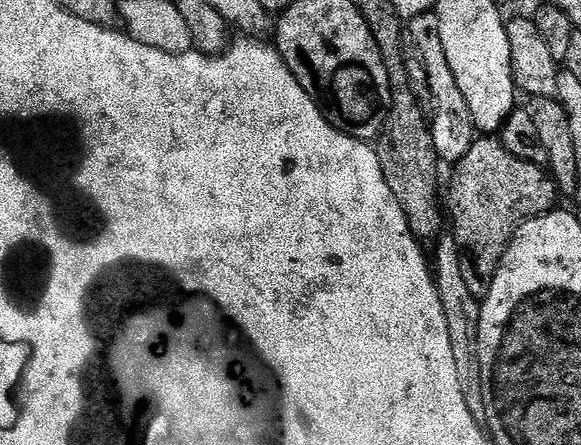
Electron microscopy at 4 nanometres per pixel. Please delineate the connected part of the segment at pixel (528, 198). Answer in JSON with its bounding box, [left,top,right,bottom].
[446,136,558,300]

